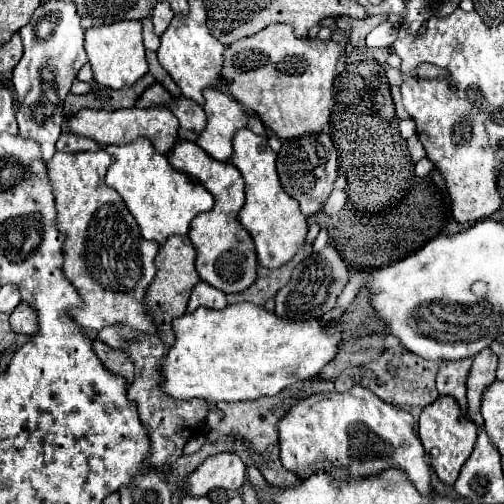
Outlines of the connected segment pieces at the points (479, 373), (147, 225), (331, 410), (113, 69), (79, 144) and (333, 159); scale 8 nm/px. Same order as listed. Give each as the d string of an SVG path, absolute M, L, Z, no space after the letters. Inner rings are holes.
M484 349L482 353L478 353L478 357L472 357L472 367L470 367L468 381L466 381L468 417L474 421L474 425L478 429L484 427L484 419L480 415L482 395L484 395L486 387L496 381L496 365L498 365L498 357L490 349Z
M136 139L128 145L110 145L106 151L116 159L104 181L110 189L114 189L134 215L142 237L148 241L156 241L164 245L170 235L186 235L190 221L204 211L214 207L214 197L190 175L176 171L166 155L160 155L148 139Z
M354 385L344 393L320 393L296 403L278 423L278 435L282 465L300 479L306 479L314 473L326 473L336 485L346 485L346 481L372 477L384 473L386 469L400 469L414 483L414 487L418 487L418 493L422 497L434 499L426 453L414 433L414 417L394 405L384 403L366 387Z
M116 21L112 25L88 29L86 31L86 53L88 53L88 63L92 67L92 73L94 73L94 83L106 85L110 89L130 87L148 71L140 21Z
M62 133L62 137L56 143L56 149L58 151L66 151L66 153L86 153L86 151L100 151L102 147L92 139L84 139L84 137Z
M324 133L304 135L304 137L288 139L282 143L282 149L278 151L278 159L276 159L276 169L278 169L278 177L284 191L292 195L300 203L300 211L306 217L310 217L324 207L332 191L332 185L338 177L338 155L328 135Z

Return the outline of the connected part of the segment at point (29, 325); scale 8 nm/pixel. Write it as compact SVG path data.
M22 301L22 305L18 305L18 309L12 311L10 325L16 333L34 335L38 331L38 313L36 313L36 309Z

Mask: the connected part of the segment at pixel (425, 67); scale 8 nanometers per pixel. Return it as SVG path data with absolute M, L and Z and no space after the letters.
M423 63L420 67L416 68L415 75L421 78L444 78L448 76L448 73L439 67L436 67L430 63Z

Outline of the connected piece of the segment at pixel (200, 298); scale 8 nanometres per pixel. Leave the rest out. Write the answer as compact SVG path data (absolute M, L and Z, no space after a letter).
M200 281L192 293L190 293L190 301L188 301L188 311L194 311L198 307L208 307L208 309L224 309L226 307L226 295L218 289L214 289L212 285Z

